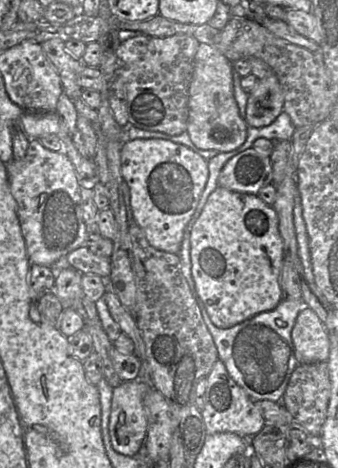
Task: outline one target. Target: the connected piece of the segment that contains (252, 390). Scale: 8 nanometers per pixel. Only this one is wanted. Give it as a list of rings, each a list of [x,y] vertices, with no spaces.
[[[185,228],[184,238],[179,252],[181,269],[186,278],[192,296],[194,297],[202,318],[213,338],[218,351],[219,359],[225,364],[231,378],[253,400],[270,400],[280,403],[286,391],[290,376],[298,366],[292,342],[292,329],[298,314],[306,308],[302,299],[282,299],[273,310],[255,315],[233,327],[222,329],[215,326],[210,320],[205,305],[198,295],[192,276],[190,257],[190,232],[192,228]]]

